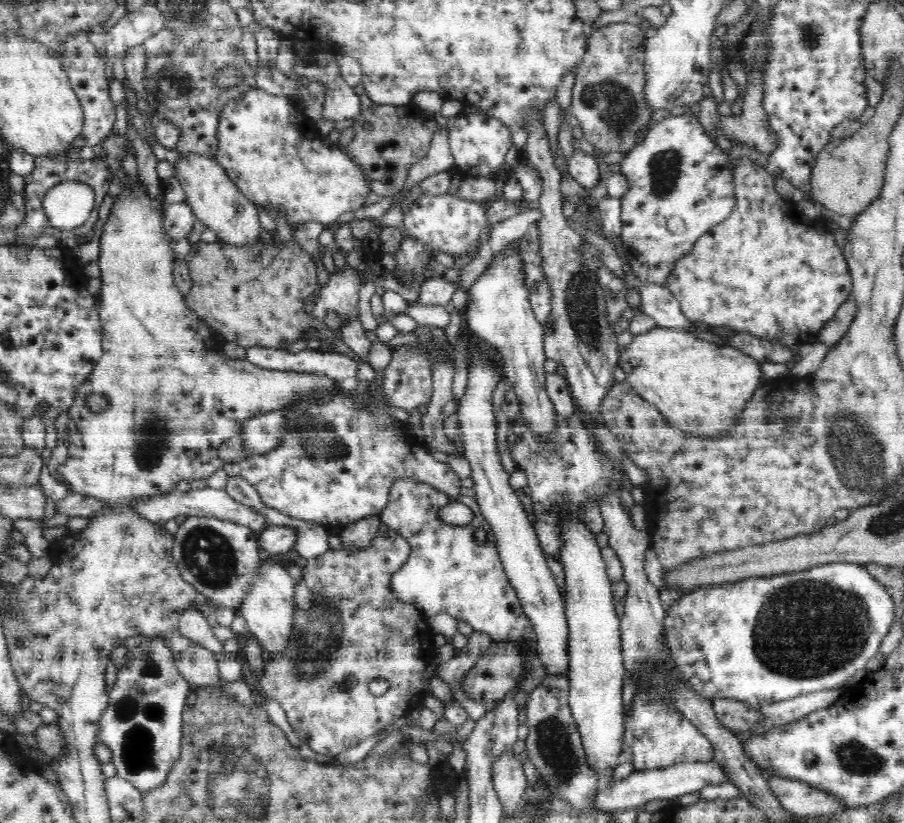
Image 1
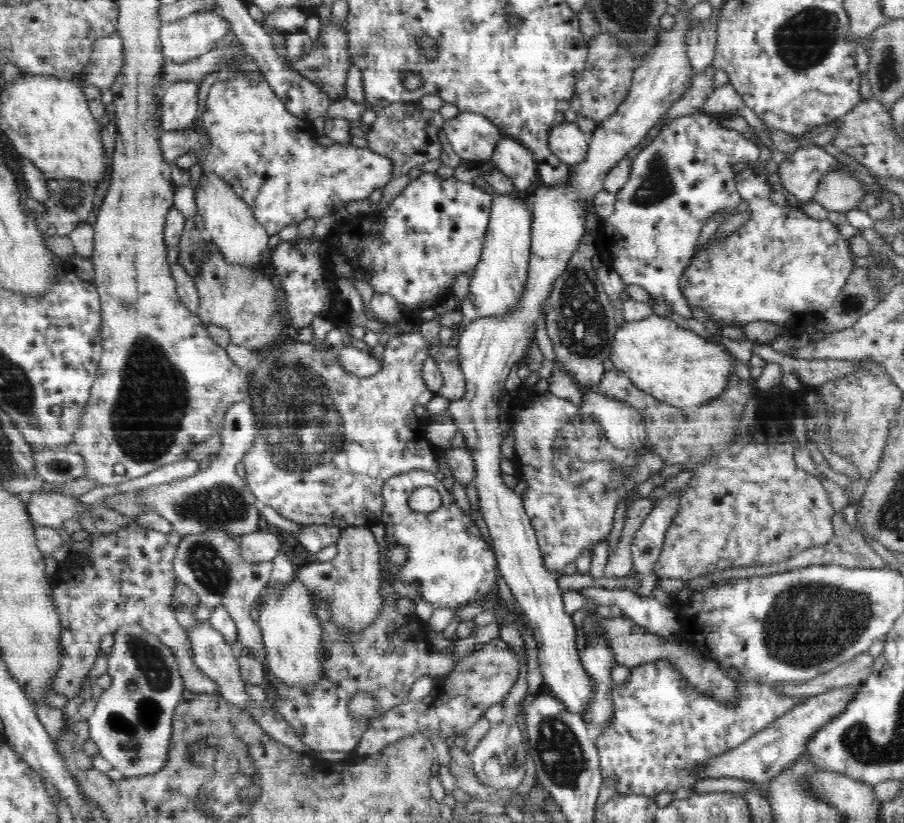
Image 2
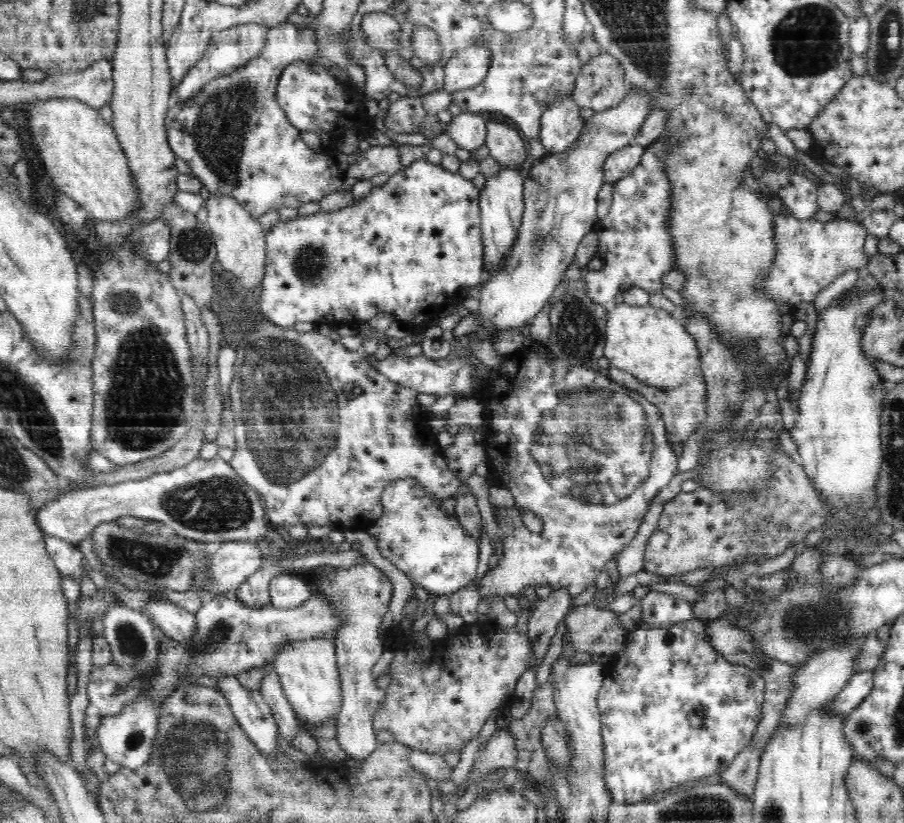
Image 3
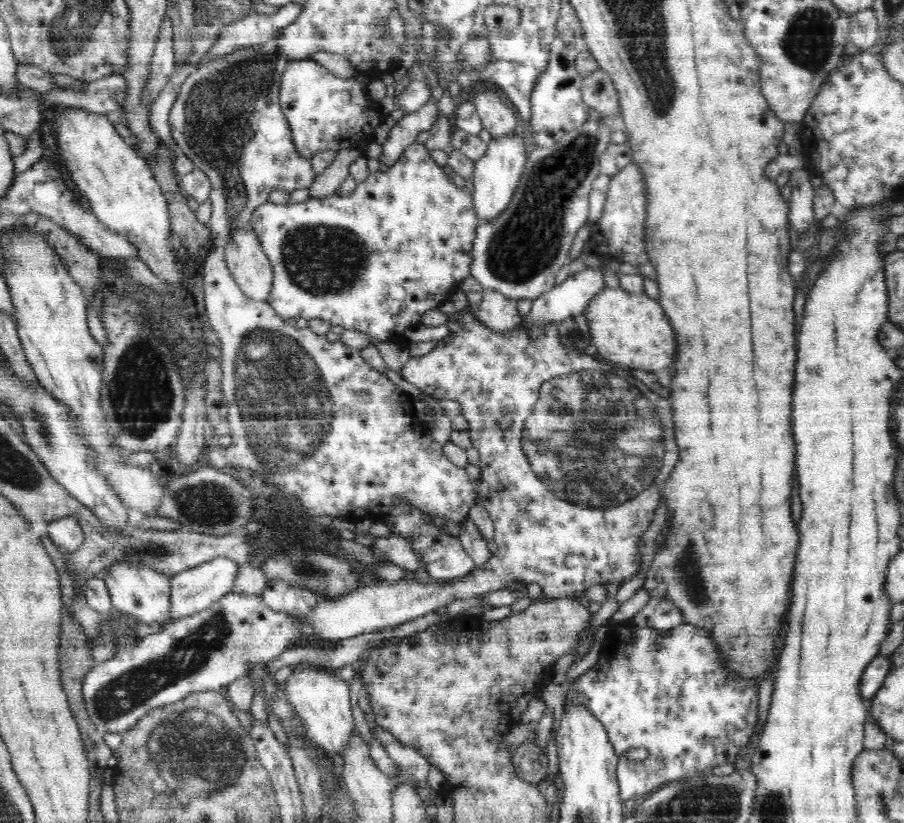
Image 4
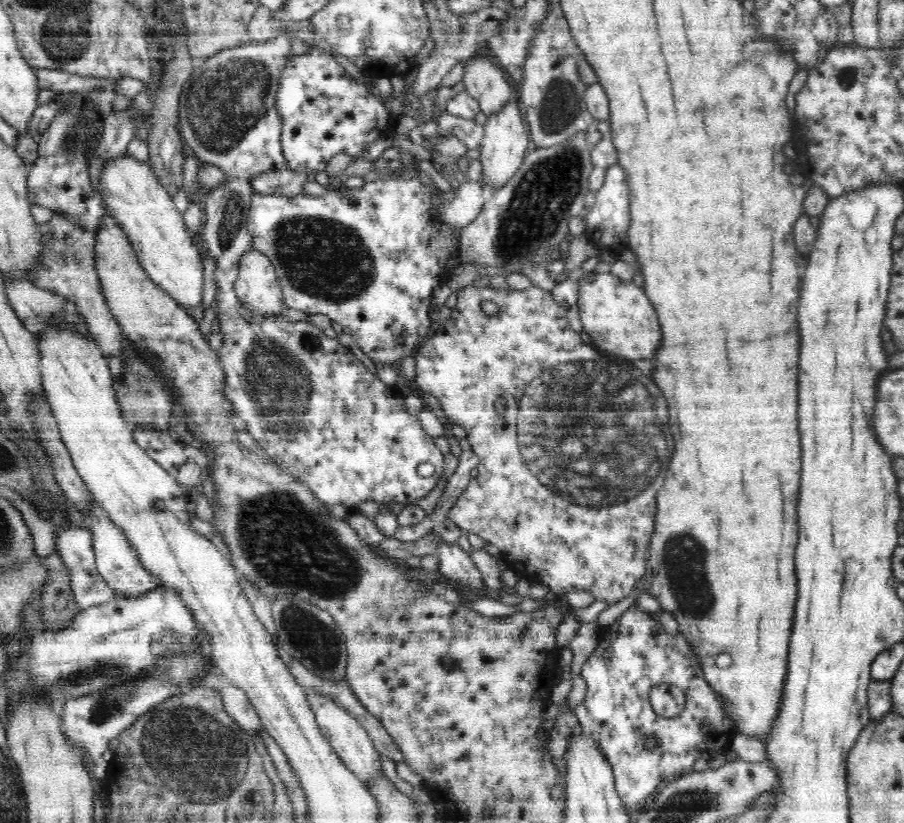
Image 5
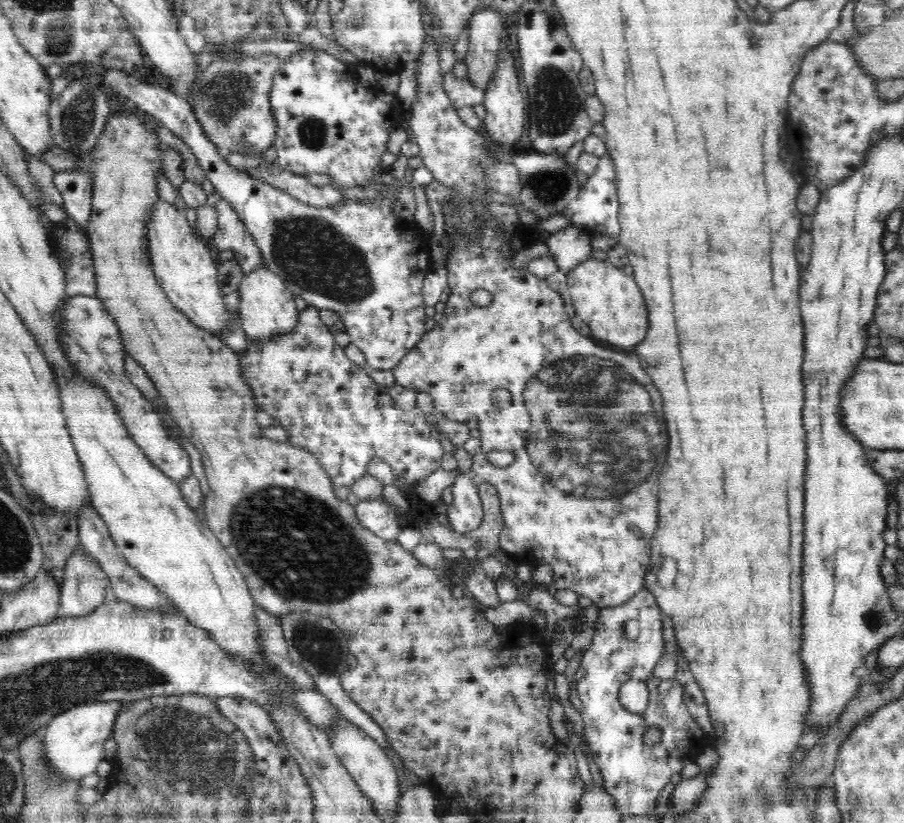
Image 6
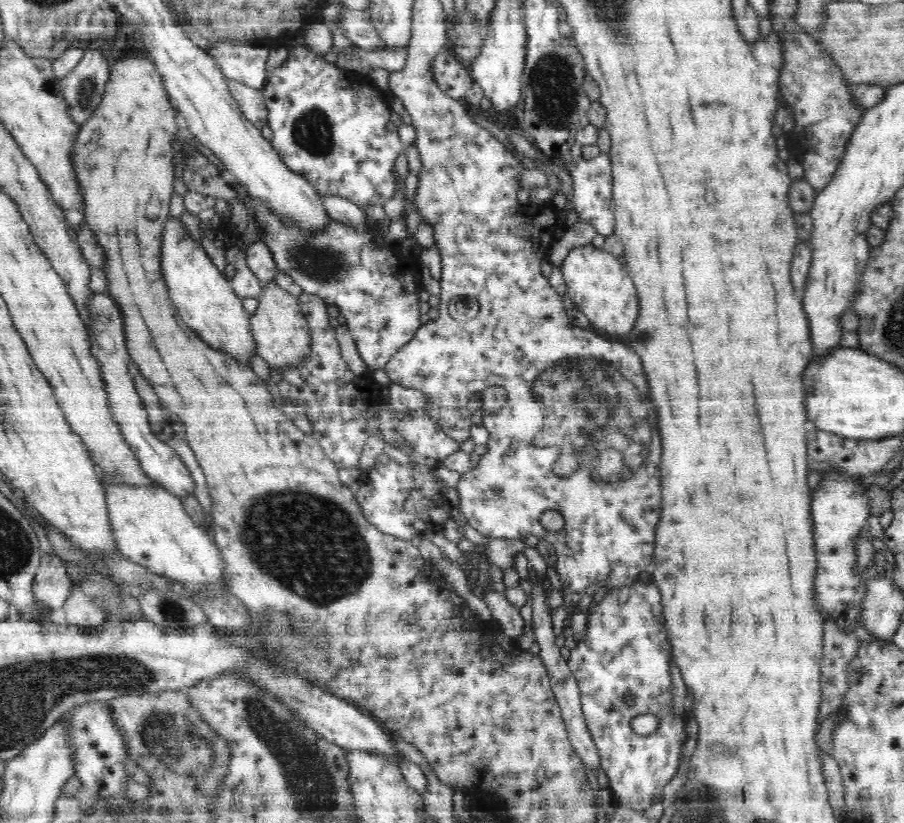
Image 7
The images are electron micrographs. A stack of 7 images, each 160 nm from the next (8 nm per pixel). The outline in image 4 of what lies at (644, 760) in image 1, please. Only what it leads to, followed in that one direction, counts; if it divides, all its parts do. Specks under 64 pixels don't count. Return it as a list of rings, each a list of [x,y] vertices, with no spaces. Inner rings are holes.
[[[630,620],[628,621],[621,621],[616,622],[615,624],[610,625],[606,628],[604,633],[604,640],[603,640],[603,650],[599,654],[599,659],[597,660],[596,664],[592,666],[591,669],[587,670],[584,674],[580,675],[577,678],[577,683],[573,684],[573,691],[568,691],[567,695],[569,696],[569,700],[577,700],[577,704],[585,704],[586,708],[589,708],[589,711],[593,713],[594,716],[597,717],[597,719],[604,725],[604,728],[606,729],[607,735],[609,736],[609,741],[612,743],[612,747],[614,748],[614,751],[616,752],[617,756],[619,757],[619,762],[617,765],[617,782],[619,783],[619,798],[622,800],[622,802],[630,804],[634,801],[640,801],[641,799],[648,796],[650,793],[653,793],[654,791],[657,791],[661,787],[665,787],[669,784],[675,784],[677,782],[681,782],[687,778],[693,777],[697,775],[697,772],[705,772],[710,773],[712,769],[714,769],[717,766],[722,766],[725,764],[735,764],[736,763],[736,752],[740,750],[740,748],[744,748],[746,744],[748,744],[748,741],[750,740],[755,725],[756,720],[758,718],[758,689],[759,685],[756,680],[745,680],[744,678],[739,678],[737,676],[736,672],[733,672],[732,669],[729,668],[728,660],[725,657],[721,656],[722,651],[729,651],[729,650],[721,650],[721,648],[717,648],[717,641],[713,639],[713,637],[709,634],[709,632],[705,628],[700,628],[698,625],[694,624],[682,624],[680,626],[677,626],[676,628],[671,628],[670,630],[658,630],[655,628],[648,628],[648,627],[638,627],[634,625]],[[632,748],[645,748],[648,751],[648,758],[646,760],[629,760],[626,758],[625,753],[632,749]]]

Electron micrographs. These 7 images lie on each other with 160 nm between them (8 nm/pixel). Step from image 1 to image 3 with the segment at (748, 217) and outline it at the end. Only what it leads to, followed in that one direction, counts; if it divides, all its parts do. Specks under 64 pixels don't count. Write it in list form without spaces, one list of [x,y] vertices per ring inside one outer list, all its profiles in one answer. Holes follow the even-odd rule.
[[[783,202],[770,204],[771,226],[774,226],[774,244],[776,260],[774,270],[762,282],[766,292],[780,300],[780,304],[800,304],[814,302],[822,286],[829,286],[838,274],[846,268],[858,268],[869,263],[869,256],[864,253],[867,230],[860,223],[846,219],[834,218],[821,222],[814,219],[798,217],[780,212]]]

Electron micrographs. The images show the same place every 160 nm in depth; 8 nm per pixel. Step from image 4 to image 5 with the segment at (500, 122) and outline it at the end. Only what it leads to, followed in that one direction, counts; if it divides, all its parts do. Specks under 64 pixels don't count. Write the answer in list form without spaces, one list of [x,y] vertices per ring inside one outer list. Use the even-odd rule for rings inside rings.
[[[471,56],[464,72],[466,93],[478,101],[480,111],[488,118],[496,115],[512,98],[512,85],[503,76],[502,70],[488,56]]]

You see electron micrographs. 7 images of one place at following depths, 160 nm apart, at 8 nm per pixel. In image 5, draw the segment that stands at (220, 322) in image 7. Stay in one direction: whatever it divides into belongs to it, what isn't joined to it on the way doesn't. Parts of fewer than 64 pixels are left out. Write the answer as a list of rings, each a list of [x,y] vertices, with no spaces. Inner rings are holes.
[[[130,156],[112,158],[102,164],[102,194],[105,209],[114,215],[114,222],[130,239],[138,262],[147,276],[182,308],[202,309],[204,292],[204,261],[194,235],[186,229],[183,214],[178,212],[174,199],[159,183],[150,163]]]

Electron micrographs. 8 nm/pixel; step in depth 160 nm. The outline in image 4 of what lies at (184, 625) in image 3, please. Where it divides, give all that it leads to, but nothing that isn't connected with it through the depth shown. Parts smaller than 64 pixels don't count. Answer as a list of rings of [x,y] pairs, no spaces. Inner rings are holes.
[[[110,563],[103,569],[110,600],[113,608],[120,609],[126,615],[132,615],[147,626],[164,626],[171,619],[171,578],[155,571],[146,565],[130,565],[130,563]]]

